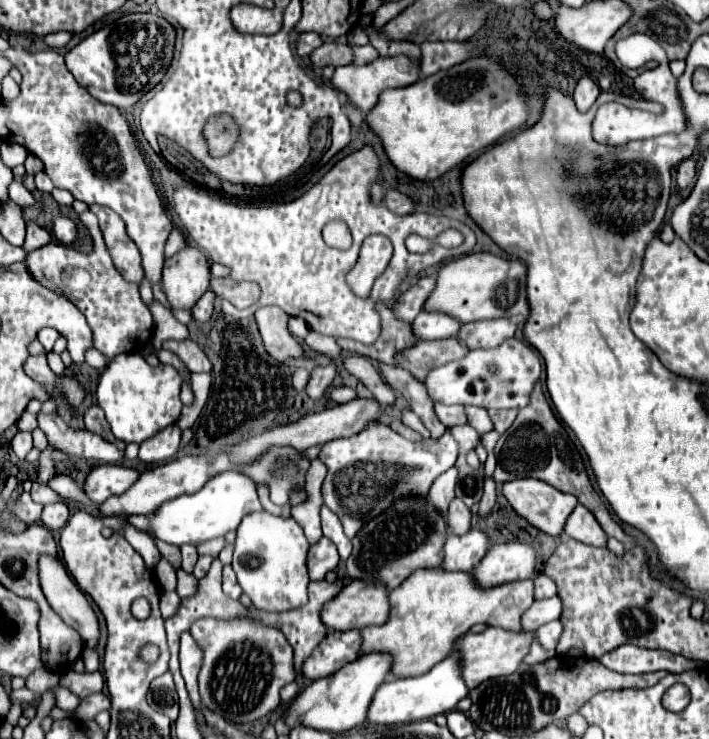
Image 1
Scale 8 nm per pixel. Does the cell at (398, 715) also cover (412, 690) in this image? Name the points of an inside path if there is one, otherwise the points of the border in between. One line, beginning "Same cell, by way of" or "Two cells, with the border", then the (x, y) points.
Same cell, by way of (404, 703)

